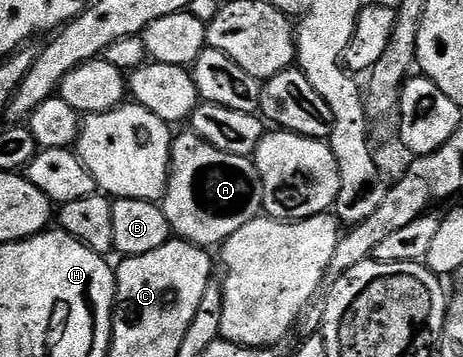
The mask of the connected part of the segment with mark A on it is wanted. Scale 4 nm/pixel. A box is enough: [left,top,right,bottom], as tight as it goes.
[162,132,264,247]

